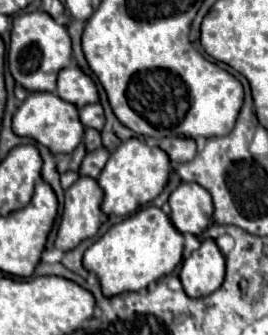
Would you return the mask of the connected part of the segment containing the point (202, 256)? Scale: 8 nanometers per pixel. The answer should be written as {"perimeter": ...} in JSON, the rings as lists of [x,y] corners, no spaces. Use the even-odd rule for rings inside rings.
{"perimeter":[[[203,240],[201,248],[183,260],[179,278],[189,298],[203,298],[223,284],[225,258],[215,240]]]}

